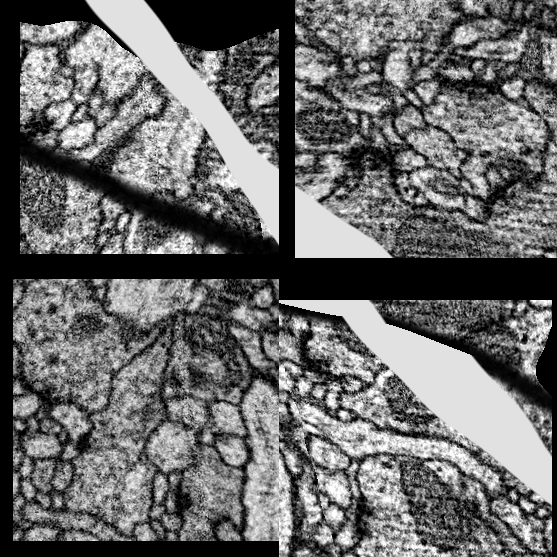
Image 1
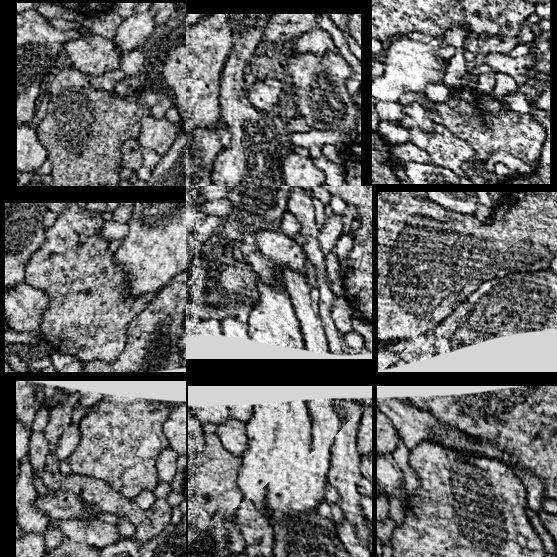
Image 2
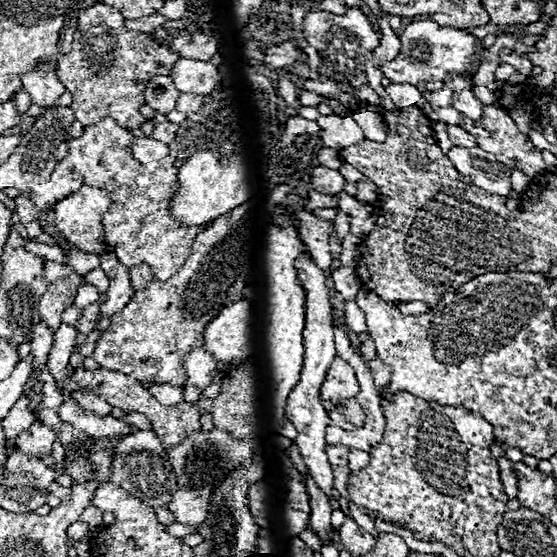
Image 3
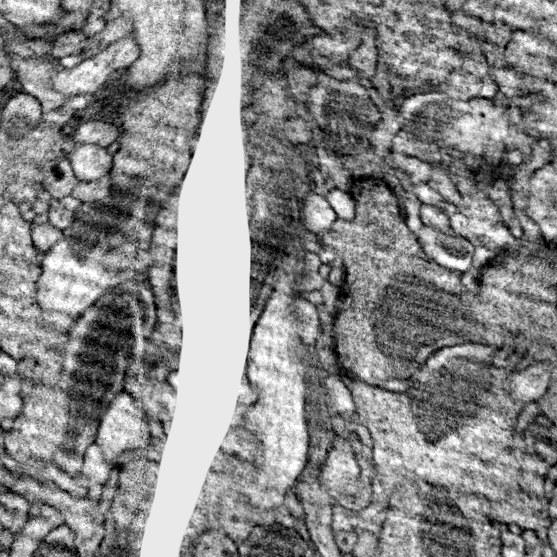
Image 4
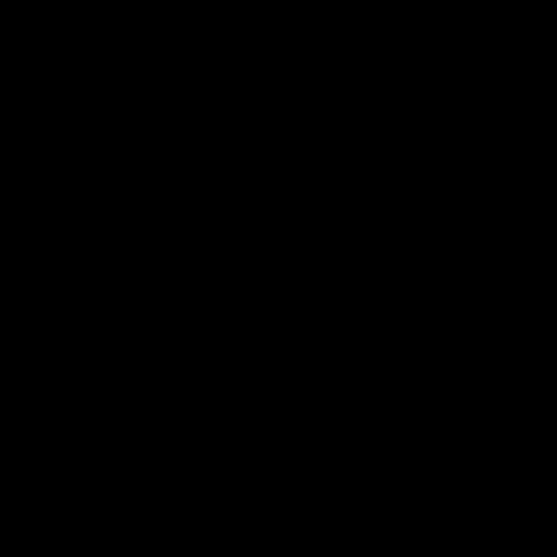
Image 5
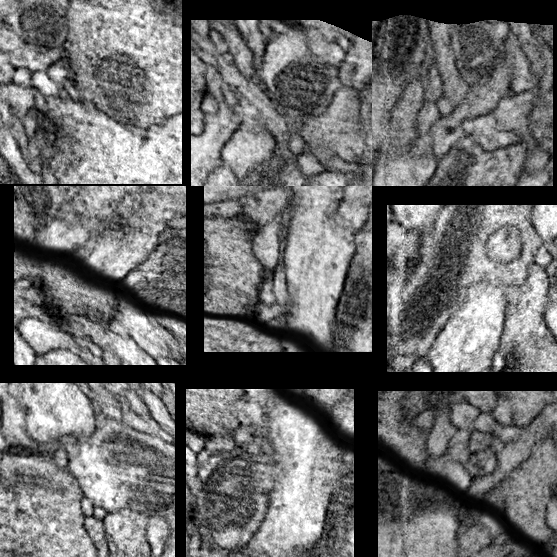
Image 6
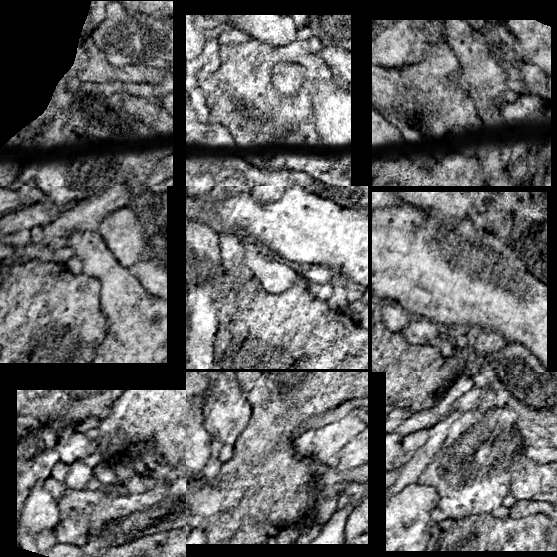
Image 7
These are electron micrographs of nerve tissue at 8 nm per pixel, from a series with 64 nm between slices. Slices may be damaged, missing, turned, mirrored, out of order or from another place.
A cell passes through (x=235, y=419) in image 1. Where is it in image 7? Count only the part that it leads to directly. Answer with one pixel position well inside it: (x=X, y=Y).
(x=270, y=187)

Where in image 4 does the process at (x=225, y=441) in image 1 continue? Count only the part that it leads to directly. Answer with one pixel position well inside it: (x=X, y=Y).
(x=237, y=441)

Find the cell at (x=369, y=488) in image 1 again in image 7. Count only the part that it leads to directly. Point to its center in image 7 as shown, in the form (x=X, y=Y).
(x=22, y=331)

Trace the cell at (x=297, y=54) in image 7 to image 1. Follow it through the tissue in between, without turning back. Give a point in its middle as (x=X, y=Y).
(x=118, y=442)

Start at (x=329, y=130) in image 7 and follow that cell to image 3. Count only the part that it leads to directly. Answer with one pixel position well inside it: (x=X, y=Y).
(x=217, y=181)

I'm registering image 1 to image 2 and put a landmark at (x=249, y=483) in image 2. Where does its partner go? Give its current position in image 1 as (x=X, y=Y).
(x=255, y=493)

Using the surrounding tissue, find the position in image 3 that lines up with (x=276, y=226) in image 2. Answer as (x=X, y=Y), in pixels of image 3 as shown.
(x=288, y=202)

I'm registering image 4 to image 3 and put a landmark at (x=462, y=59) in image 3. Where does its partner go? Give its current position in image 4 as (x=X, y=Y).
(x=470, y=130)

